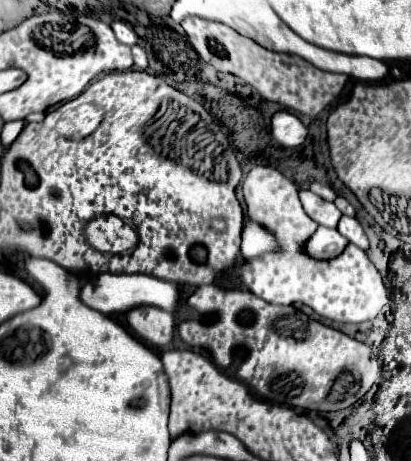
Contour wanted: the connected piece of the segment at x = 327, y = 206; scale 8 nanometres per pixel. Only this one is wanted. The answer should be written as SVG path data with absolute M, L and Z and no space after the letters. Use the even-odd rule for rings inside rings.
M299 191L299 197L301 197L305 213L313 221L317 221L319 225L325 225L325 227L337 227L341 211L333 203L321 199L319 195L315 195L311 191Z

